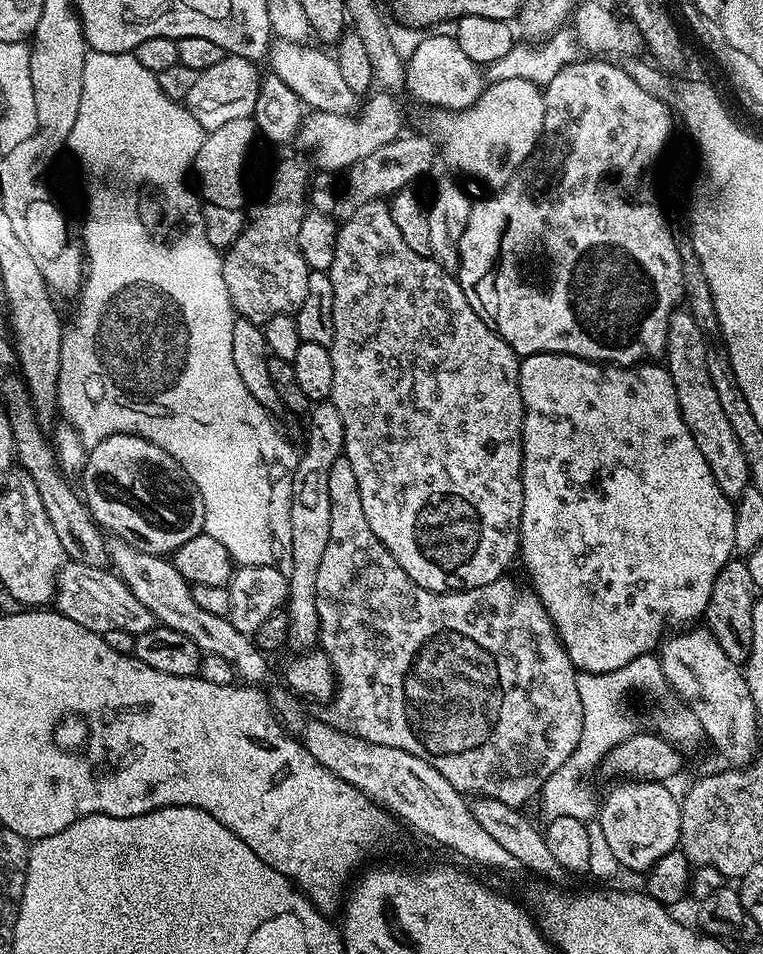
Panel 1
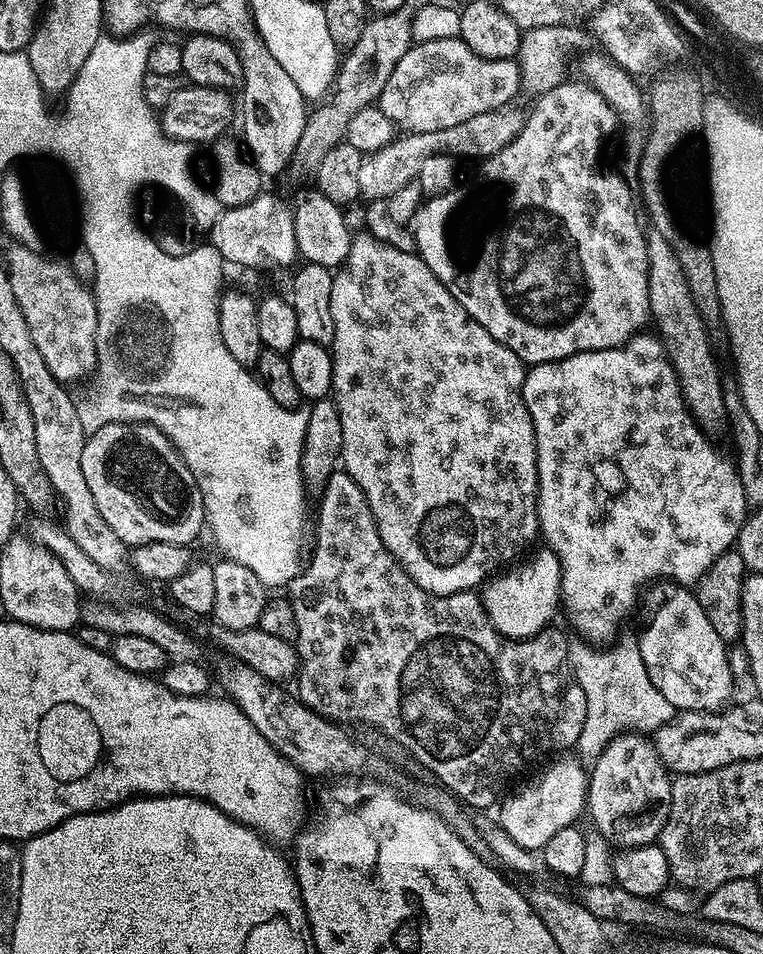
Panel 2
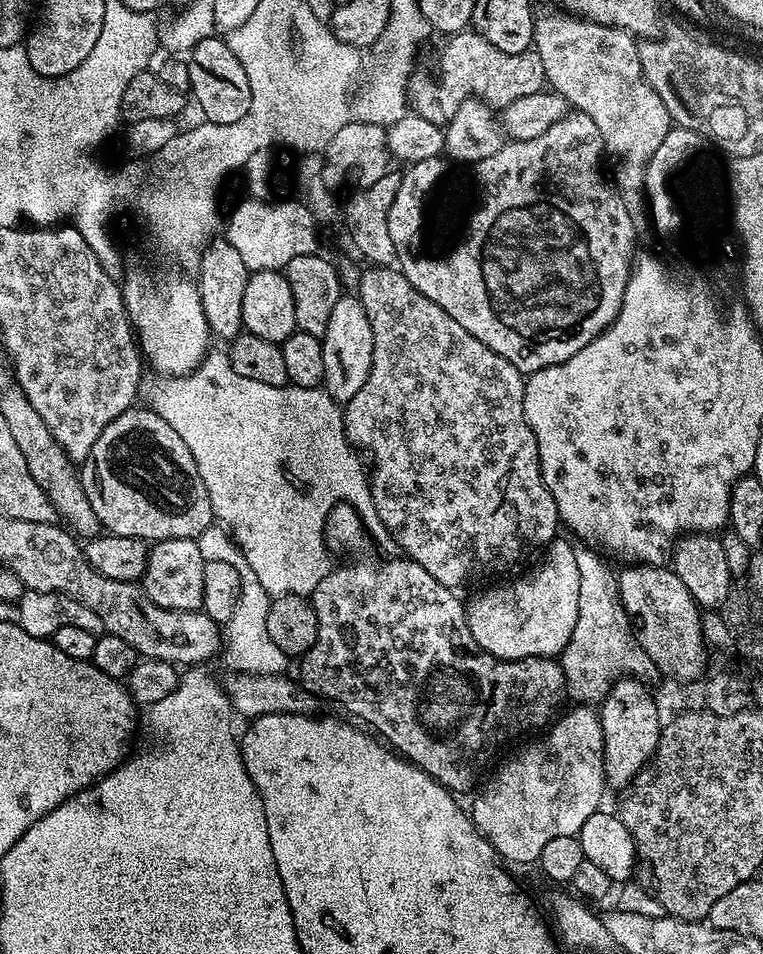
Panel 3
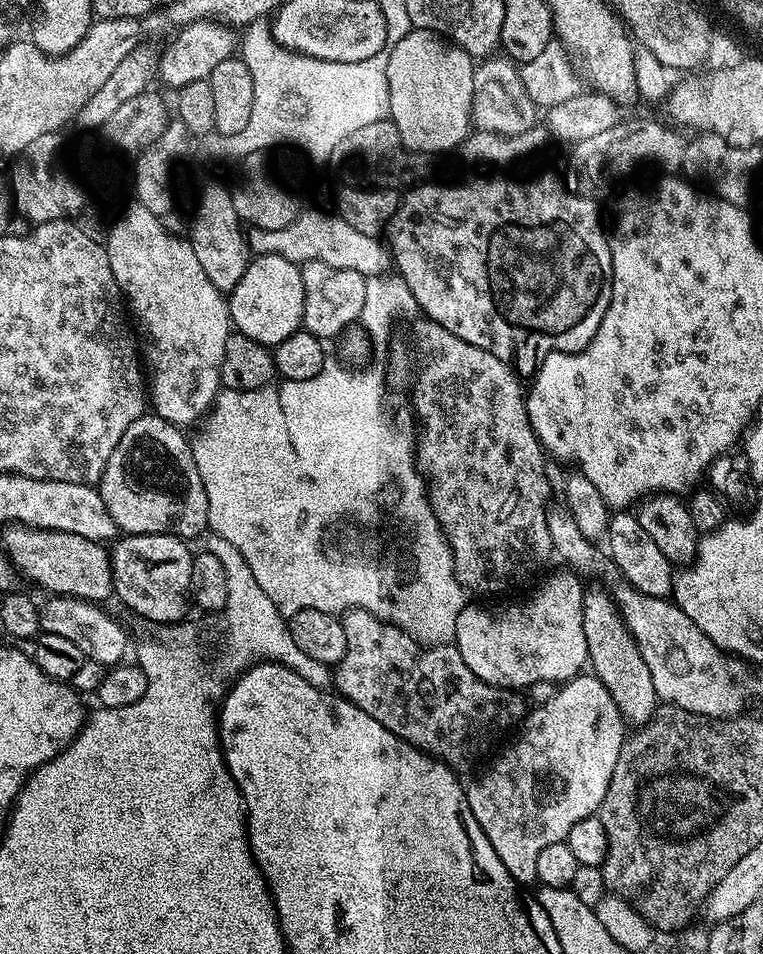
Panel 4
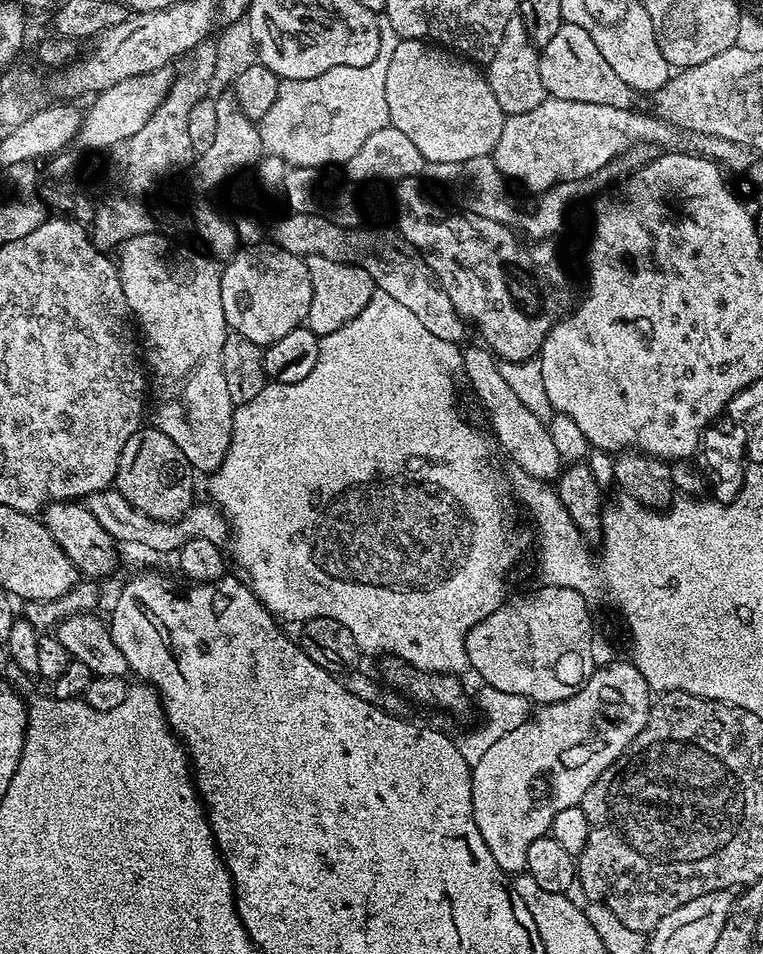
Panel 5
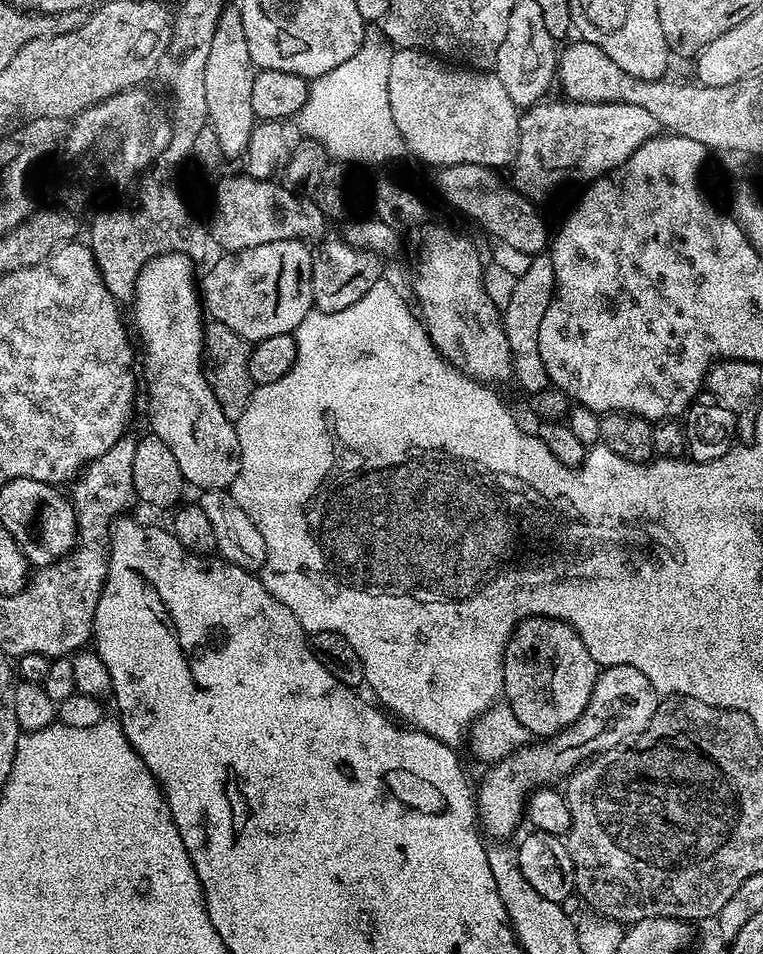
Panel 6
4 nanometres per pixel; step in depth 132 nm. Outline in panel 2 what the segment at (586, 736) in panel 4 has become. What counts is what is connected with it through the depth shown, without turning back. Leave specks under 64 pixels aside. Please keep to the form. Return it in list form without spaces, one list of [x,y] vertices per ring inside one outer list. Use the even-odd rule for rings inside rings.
[[[572,754],[561,755],[552,762],[537,780],[530,781],[513,796],[505,795],[499,805],[501,808],[498,823],[506,830],[506,834],[510,834],[510,838],[514,838],[514,842],[518,842],[518,846],[523,848],[543,850],[546,842],[550,842],[550,838],[554,838],[558,830],[566,830],[577,823],[576,819],[579,818],[580,812],[582,816],[588,803],[589,773],[583,768],[584,764]]]

